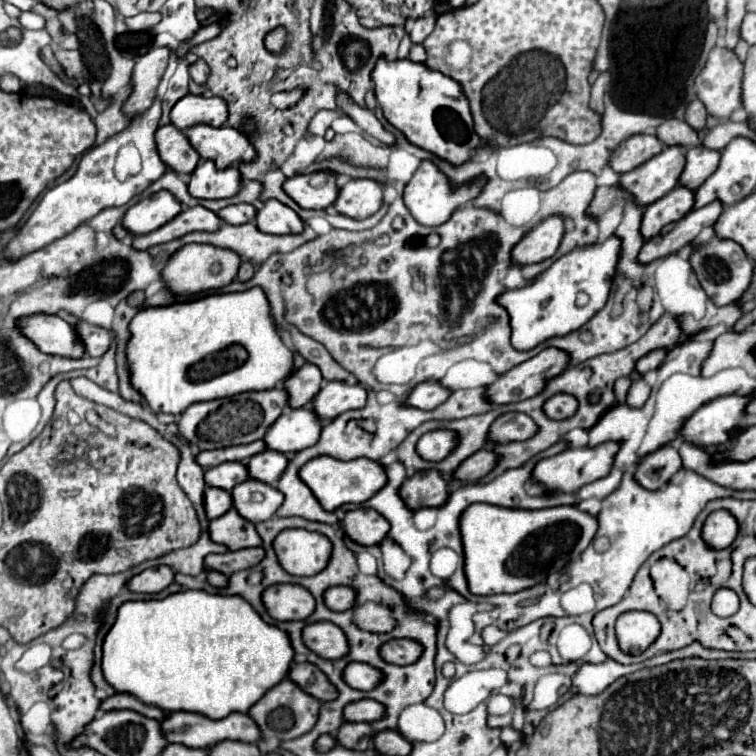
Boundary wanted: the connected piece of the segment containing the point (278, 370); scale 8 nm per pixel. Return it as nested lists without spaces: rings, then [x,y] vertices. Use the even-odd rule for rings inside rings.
[[[250,288],[232,294],[208,294],[204,298],[176,302],[170,306],[142,308],[130,322],[130,340],[126,360],[130,384],[142,394],[150,410],[160,414],[182,414],[190,404],[230,398],[250,390],[270,390],[284,382],[292,372],[294,354],[288,350],[274,326],[270,302],[262,288]],[[230,346],[242,346],[242,352],[230,352]]]

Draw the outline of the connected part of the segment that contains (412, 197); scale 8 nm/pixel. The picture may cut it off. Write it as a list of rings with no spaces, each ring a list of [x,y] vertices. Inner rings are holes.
[[[424,160],[418,170],[414,172],[412,180],[406,184],[406,190],[404,190],[404,204],[406,208],[410,210],[410,214],[424,226],[438,226],[442,222],[446,222],[450,218],[450,214],[456,210],[456,208],[462,208],[466,204],[470,204],[478,192],[480,192],[480,186],[484,184],[484,178],[480,178],[478,182],[474,182],[472,186],[462,186],[458,190],[454,190],[448,182],[448,178],[430,162],[430,160]]]

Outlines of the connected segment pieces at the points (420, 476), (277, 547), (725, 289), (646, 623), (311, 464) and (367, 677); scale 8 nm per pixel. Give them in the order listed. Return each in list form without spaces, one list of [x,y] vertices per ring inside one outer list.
[[[436,470],[416,472],[412,478],[404,480],[398,494],[408,510],[420,510],[426,506],[438,508],[448,498],[448,484]]]
[[[282,530],[274,540],[274,552],[288,574],[314,576],[328,564],[332,544],[318,532]]]
[[[712,238],[708,244],[696,248],[694,254],[690,256],[690,264],[704,292],[718,306],[728,306],[738,302],[740,296],[746,292],[752,280],[752,270],[754,270],[754,262],[746,256],[740,244],[732,240],[718,240],[718,238]]]
[[[624,612],[616,620],[616,638],[626,654],[642,654],[660,634],[660,622],[650,612]]]
[[[316,456],[316,458],[308,460],[300,468],[300,480],[312,490],[312,494],[316,496],[320,506],[324,510],[332,512],[338,506],[348,504],[348,502],[354,502],[354,504],[366,502],[380,488],[384,488],[386,472],[384,472],[382,464],[378,464],[374,460],[368,460],[368,458],[358,458],[358,460],[342,462],[342,460],[336,460],[332,456]]]
[[[350,662],[346,668],[344,668],[344,674],[342,674],[344,682],[350,686],[350,688],[356,688],[356,690],[372,690],[382,674],[380,670],[376,670],[374,666],[370,664],[362,664],[362,662]]]

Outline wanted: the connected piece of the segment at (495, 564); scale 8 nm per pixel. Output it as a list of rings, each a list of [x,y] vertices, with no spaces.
[[[470,504],[460,516],[468,590],[476,596],[492,596],[516,594],[538,586],[550,574],[564,568],[568,560],[574,562],[580,558],[596,530],[596,518],[580,512],[576,506],[520,510],[492,504]]]

